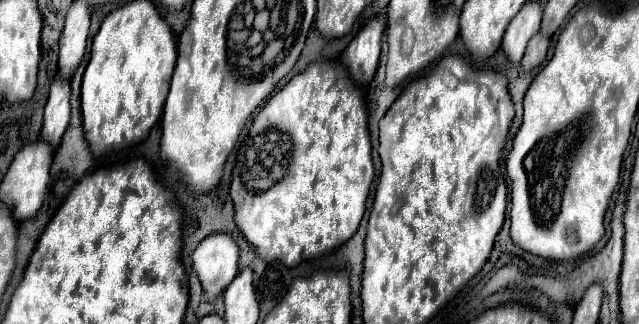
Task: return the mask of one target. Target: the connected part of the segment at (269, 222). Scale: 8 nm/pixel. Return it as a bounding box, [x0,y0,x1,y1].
[230,63,374,268]

